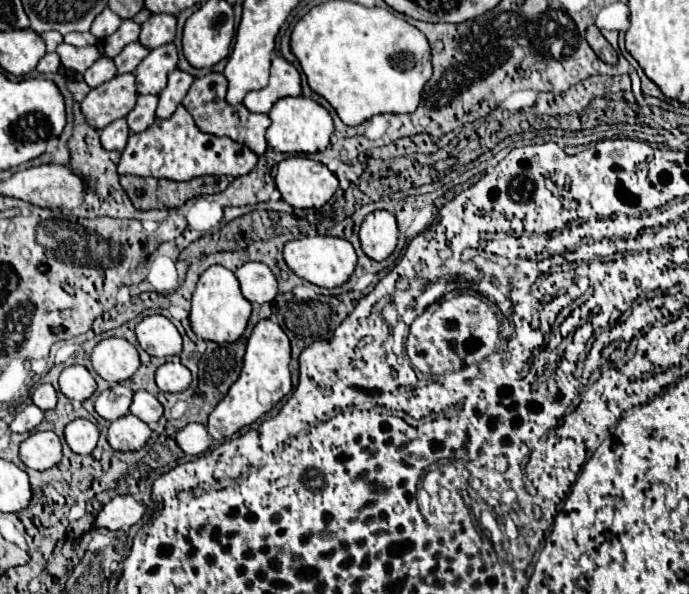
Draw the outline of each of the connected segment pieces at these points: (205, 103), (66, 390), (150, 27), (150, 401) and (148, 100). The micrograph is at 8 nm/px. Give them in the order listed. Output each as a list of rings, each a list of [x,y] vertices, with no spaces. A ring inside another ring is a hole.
[[[211,72],[203,78],[197,78],[187,96],[183,98],[183,106],[189,110],[189,114],[195,120],[195,126],[205,132],[205,134],[213,134],[213,136],[227,136],[239,144],[245,144],[247,148],[251,148],[257,156],[263,156],[265,148],[267,148],[267,140],[265,140],[265,130],[269,128],[269,116],[267,114],[253,114],[249,110],[245,110],[243,104],[239,106],[229,106],[225,102],[225,90],[227,90],[227,82],[225,76],[221,72]]]
[[[69,366],[59,376],[61,392],[77,402],[85,402],[97,390],[97,382],[85,366]]]
[[[153,14],[147,22],[141,24],[139,42],[147,50],[153,50],[153,48],[159,48],[163,44],[173,42],[175,30],[177,30],[175,16],[171,16],[171,14]]]
[[[139,390],[139,392],[135,392],[133,404],[131,404],[131,414],[141,418],[143,422],[151,424],[151,422],[157,422],[163,416],[163,406],[153,394]]]
[[[139,96],[135,108],[127,114],[127,124],[131,132],[141,132],[155,120],[155,108],[157,108],[157,96]]]

